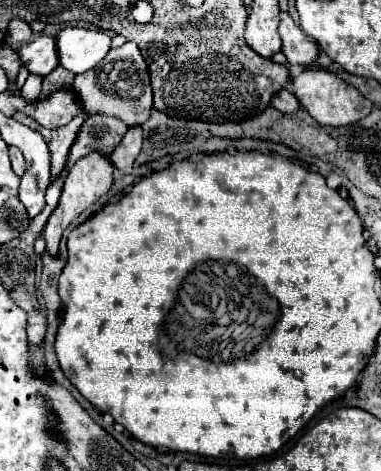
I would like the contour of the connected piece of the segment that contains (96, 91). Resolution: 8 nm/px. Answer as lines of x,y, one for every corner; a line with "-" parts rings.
126,42
120,48
112,48
100,66
78,74
74,78
74,90
84,98
88,112
92,114
112,114
124,120
128,126
140,126
150,118
152,108
152,86
148,74
148,62
140,54
136,42

